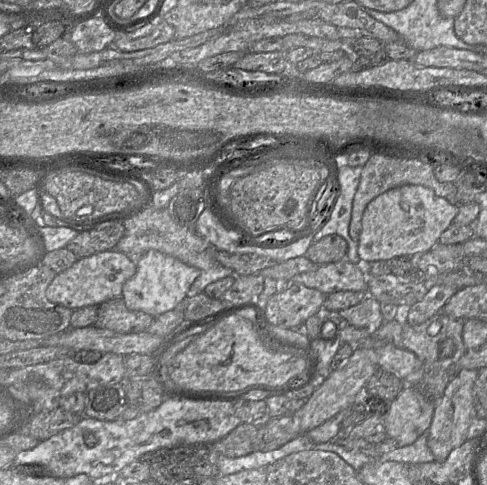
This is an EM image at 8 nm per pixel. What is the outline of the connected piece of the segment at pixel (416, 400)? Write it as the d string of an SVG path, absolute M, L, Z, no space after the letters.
M405 385L398 396L390 403L383 416L387 437L396 441L398 447L412 444L419 436L429 430L435 402L415 386Z

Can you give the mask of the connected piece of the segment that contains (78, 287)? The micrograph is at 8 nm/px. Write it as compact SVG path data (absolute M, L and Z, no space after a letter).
M115 249L79 258L65 271L56 274L45 291L46 298L71 310L85 306L99 306L102 303L122 298L124 283L136 273L136 264L128 256Z

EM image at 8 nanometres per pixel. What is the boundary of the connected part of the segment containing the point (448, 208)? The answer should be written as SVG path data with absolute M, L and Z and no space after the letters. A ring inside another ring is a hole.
M406 184L378 195L368 203L362 216L362 229L358 240L360 259L363 262L388 261L430 250L452 224L458 207L459 205L422 185Z

